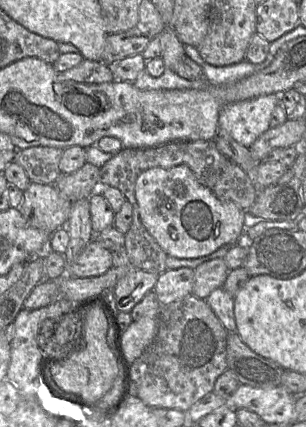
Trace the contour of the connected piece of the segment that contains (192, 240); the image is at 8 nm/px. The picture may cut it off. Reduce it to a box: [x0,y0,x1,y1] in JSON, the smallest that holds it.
[135,165,251,259]

